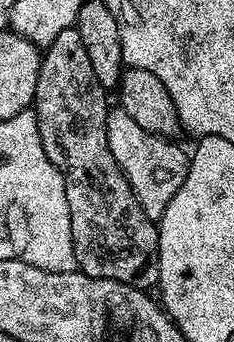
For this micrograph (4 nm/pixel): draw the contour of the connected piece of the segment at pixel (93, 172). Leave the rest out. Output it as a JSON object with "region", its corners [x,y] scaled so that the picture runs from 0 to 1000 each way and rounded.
{"region":[[[329,85],[252,94],[252,105],[235,105],[175,158],[162,246],[132,310],[158,339],[184,444],[278,520],[316,749],[342,769],[342,798],[393,813],[509,819],[547,836],[667,839],[679,807],[671,661],[620,629],[611,608],[594,608],[594,585],[577,585],[560,538],[543,538],[509,480],[491,480],[491,456],[474,456],[474,433],[457,421],[457,339],[474,301],[449,287],[462,287],[457,269],[389,199],[389,173],[372,164],[372,140],[355,140],[355,117],[338,117]]]}

